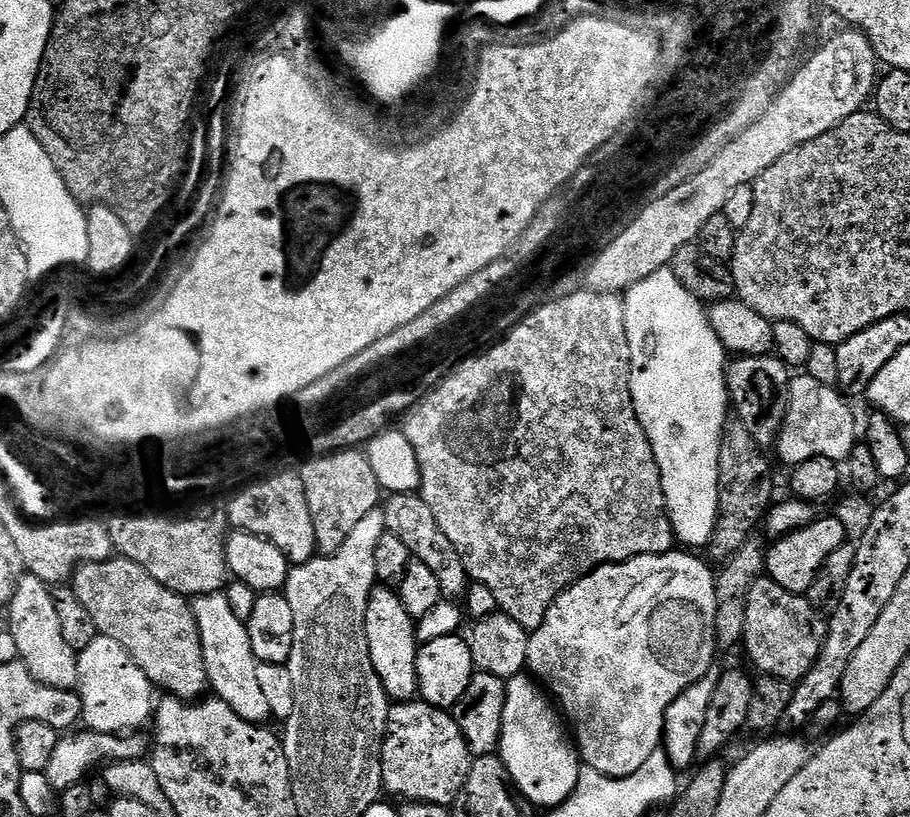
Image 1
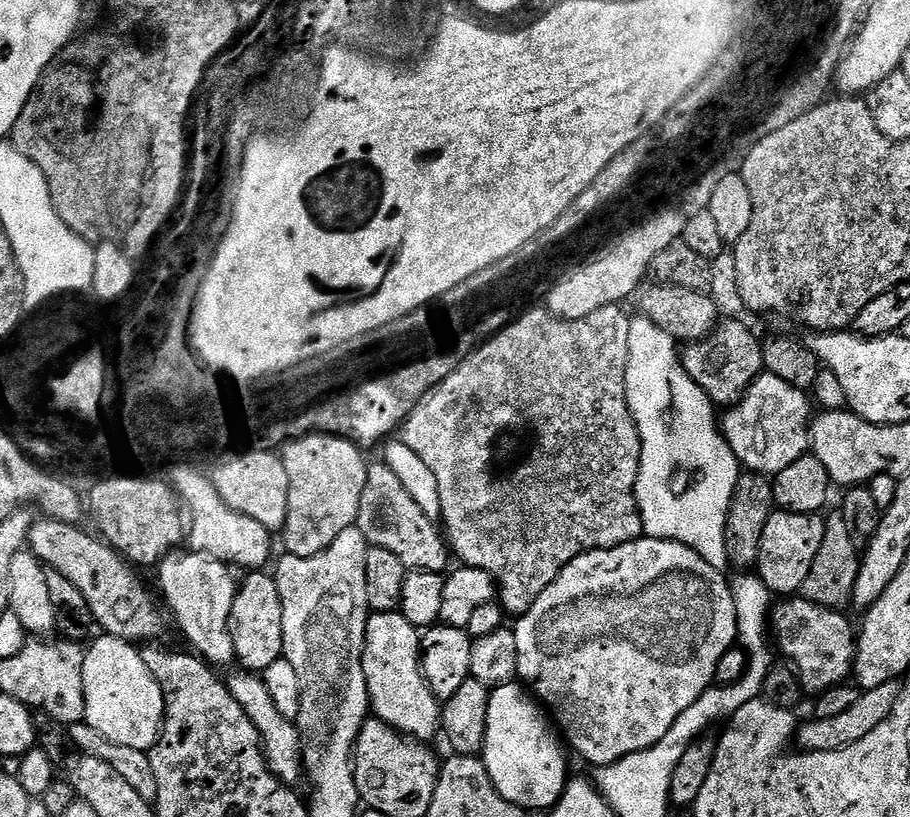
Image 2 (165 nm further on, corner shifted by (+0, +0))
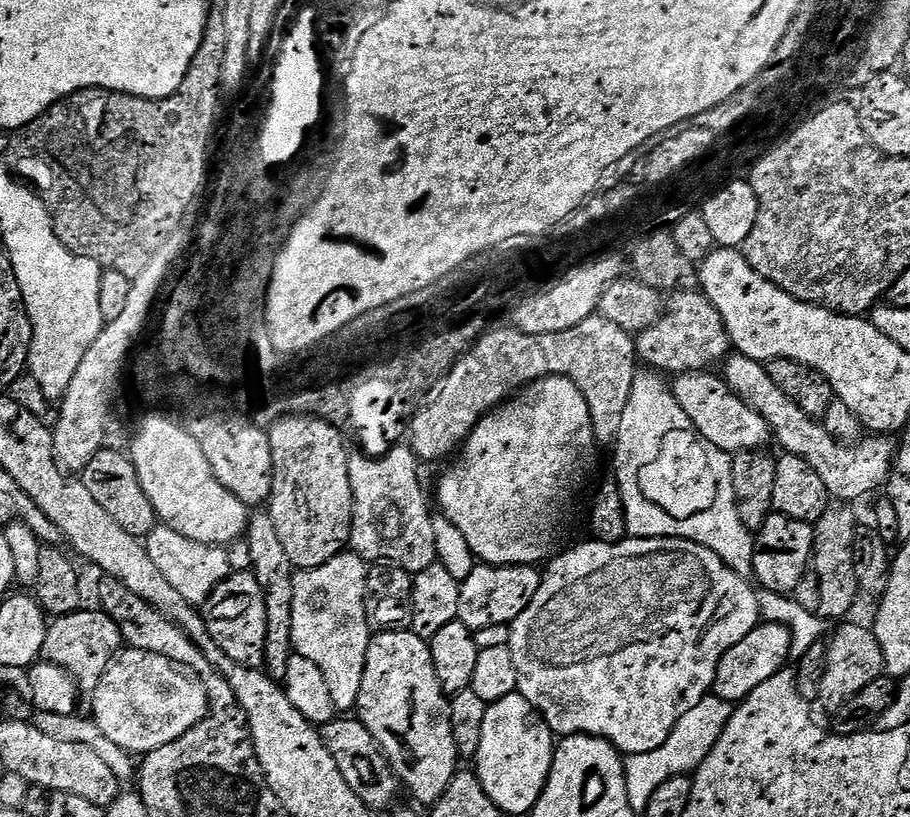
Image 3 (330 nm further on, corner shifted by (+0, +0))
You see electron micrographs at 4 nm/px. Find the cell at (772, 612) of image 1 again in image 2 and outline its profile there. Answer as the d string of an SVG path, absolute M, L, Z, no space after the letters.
M784 598L775 605L770 612L770 632L774 637L775 647L785 656L785 661L791 662L798 669L802 677L804 691L809 697L815 698L820 693L837 688L845 683L853 675L856 663L856 642L858 639L857 629L840 612L835 612L835 607L823 608L814 602L803 598Z

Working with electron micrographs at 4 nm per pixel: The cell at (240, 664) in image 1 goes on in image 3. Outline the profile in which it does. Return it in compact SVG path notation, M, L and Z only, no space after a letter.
M167 526L153 528L146 537L146 547L150 562L162 570L162 578L166 578L166 582L170 582L170 586L174 586L174 590L178 590L178 594L193 606L203 605L216 585L225 580L234 568L223 547L194 542Z

